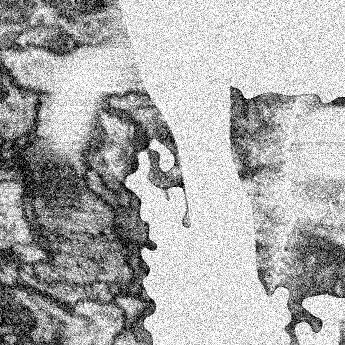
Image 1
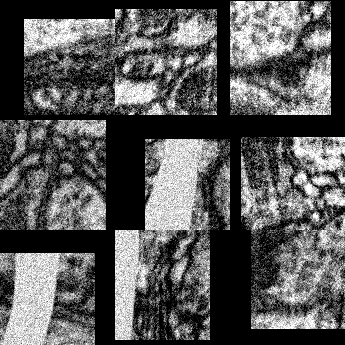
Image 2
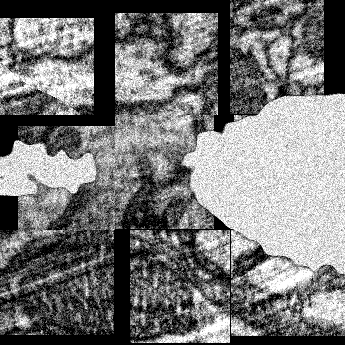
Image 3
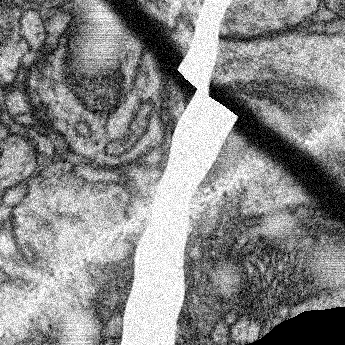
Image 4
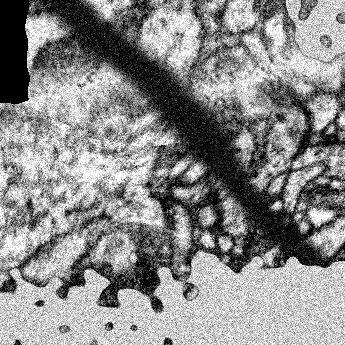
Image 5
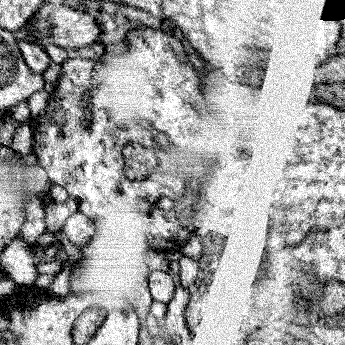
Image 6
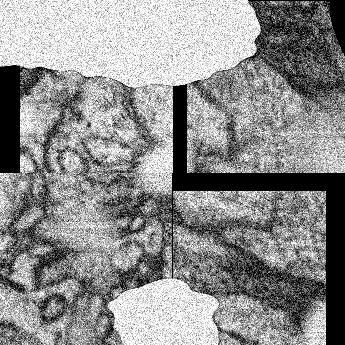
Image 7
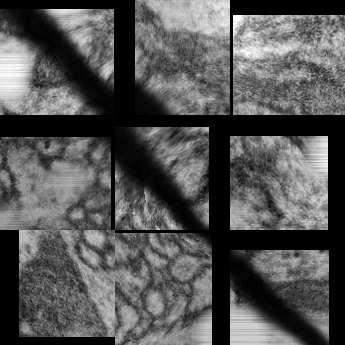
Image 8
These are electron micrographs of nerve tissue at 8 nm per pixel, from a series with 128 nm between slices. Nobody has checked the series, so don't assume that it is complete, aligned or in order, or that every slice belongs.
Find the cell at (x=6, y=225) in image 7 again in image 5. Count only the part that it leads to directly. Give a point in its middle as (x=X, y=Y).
(x=320, y=216)

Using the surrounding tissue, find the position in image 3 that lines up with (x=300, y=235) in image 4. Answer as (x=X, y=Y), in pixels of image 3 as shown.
(x=92, y=268)

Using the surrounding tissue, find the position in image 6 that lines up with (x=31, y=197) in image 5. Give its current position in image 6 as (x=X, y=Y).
(x=323, y=219)

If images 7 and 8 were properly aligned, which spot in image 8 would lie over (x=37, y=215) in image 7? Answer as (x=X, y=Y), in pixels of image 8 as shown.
(x=81, y=213)

